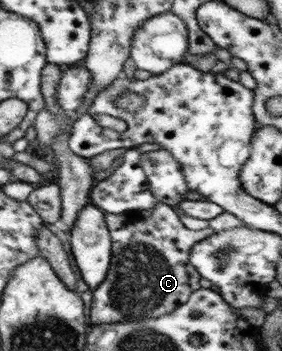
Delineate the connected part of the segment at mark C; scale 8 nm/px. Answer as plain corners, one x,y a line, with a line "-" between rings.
162,202
157,203
152,210
142,210
129,216
105,213
105,223
112,241
112,261
104,283
92,293
90,322
93,325
104,323
120,323
121,321
142,321
162,317
165,313
172,313
178,305
182,305
194,291
201,289
201,276
190,263
191,250
198,241
211,237
213,233
230,231
247,227
236,215
223,212
215,220
208,221
208,227
202,231
190,231
180,221
178,214
171,206

